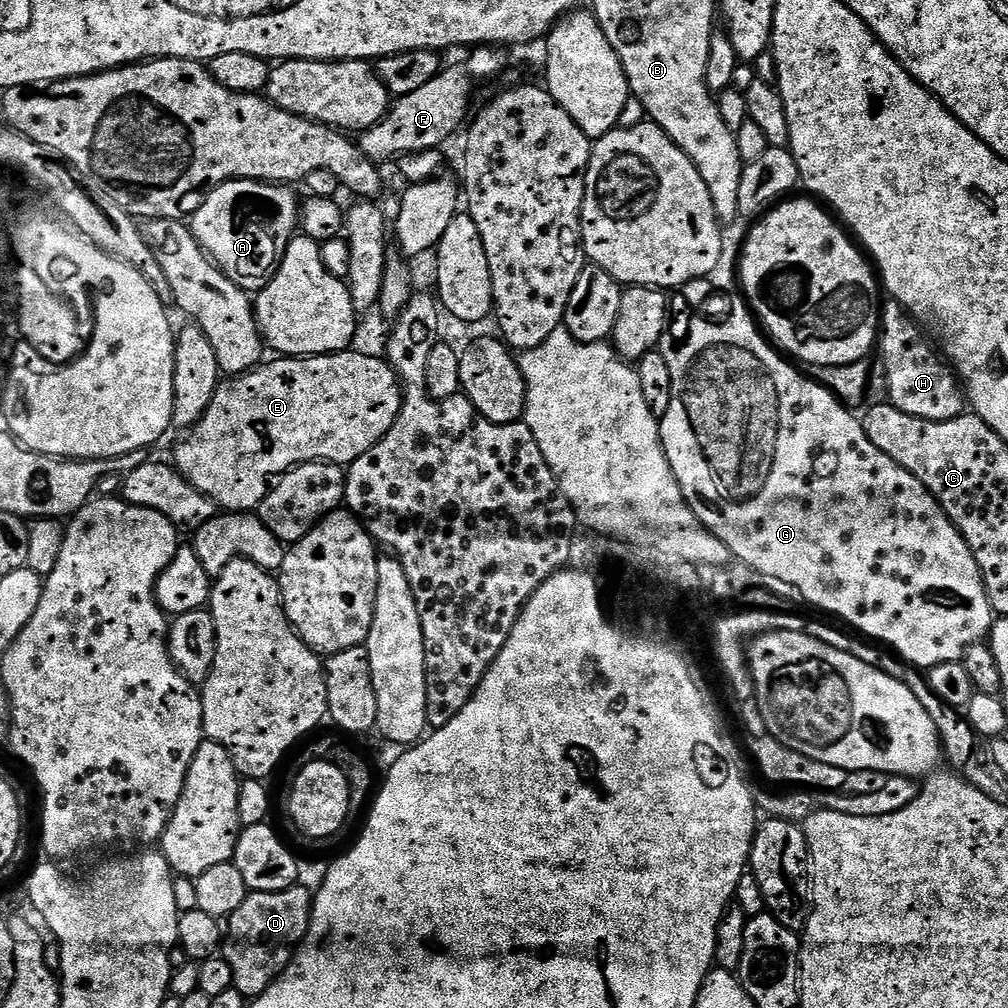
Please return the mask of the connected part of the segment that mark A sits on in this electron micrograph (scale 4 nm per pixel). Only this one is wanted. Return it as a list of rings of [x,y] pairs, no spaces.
[[[227,180],[211,189],[197,203],[196,212],[190,217],[190,227],[201,248],[208,253],[216,267],[223,270],[243,292],[255,294],[265,288],[280,266],[289,242],[297,235],[300,223],[301,201],[296,200],[293,189],[287,184],[273,184],[262,180]]]

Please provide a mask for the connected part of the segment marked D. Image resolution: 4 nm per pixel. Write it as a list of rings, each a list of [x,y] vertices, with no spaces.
[[[293,886],[277,892],[249,892],[242,906],[238,906],[238,910],[227,917],[226,931],[222,936],[222,959],[230,966],[233,988],[237,988],[242,995],[249,998],[262,995],[280,977],[300,943],[304,941],[312,917],[314,896],[311,891],[307,892],[300,887]]]

